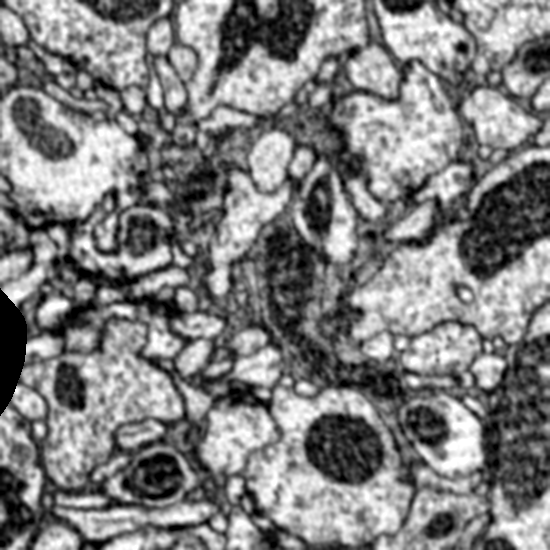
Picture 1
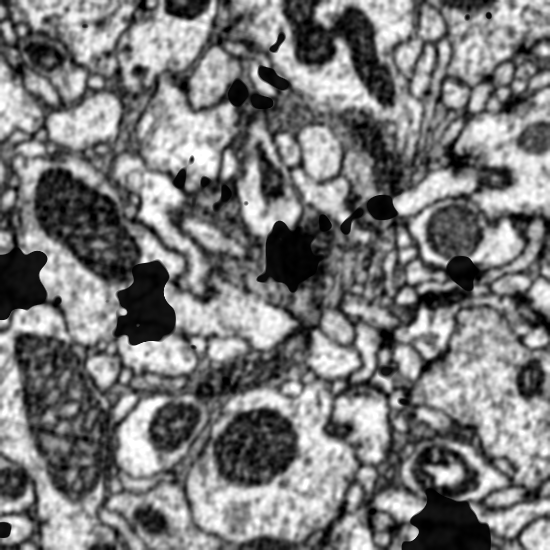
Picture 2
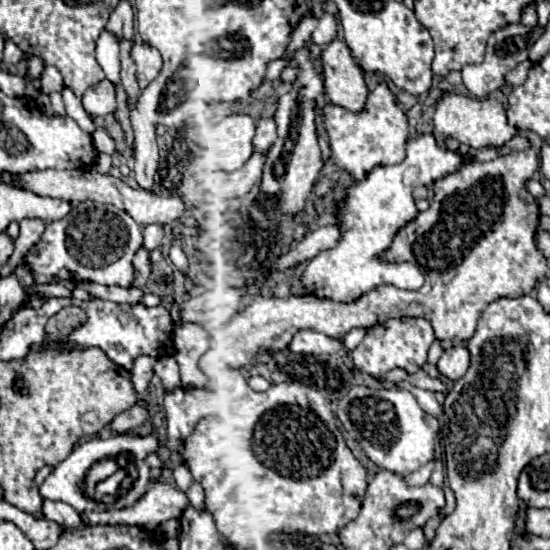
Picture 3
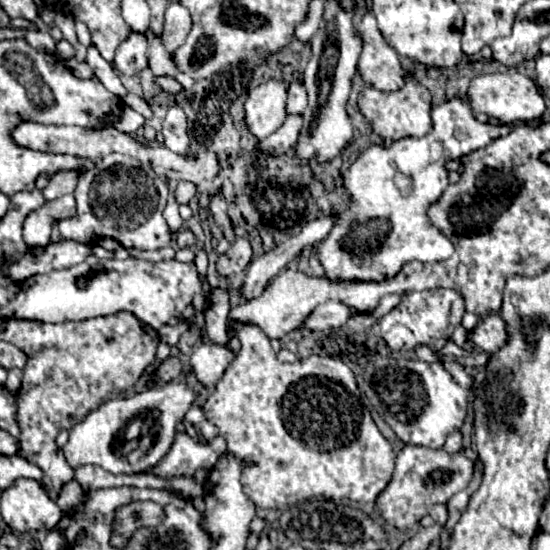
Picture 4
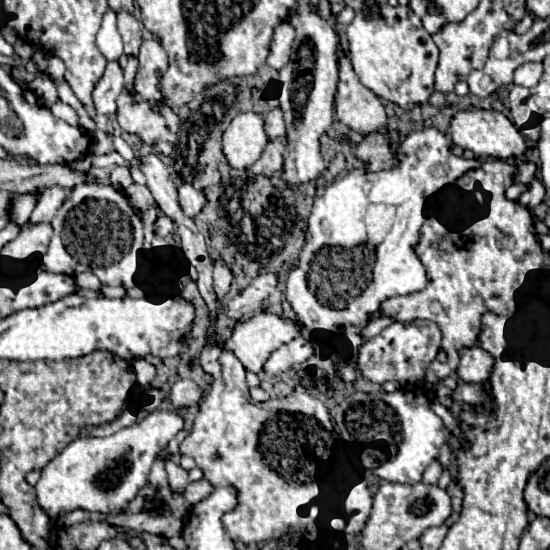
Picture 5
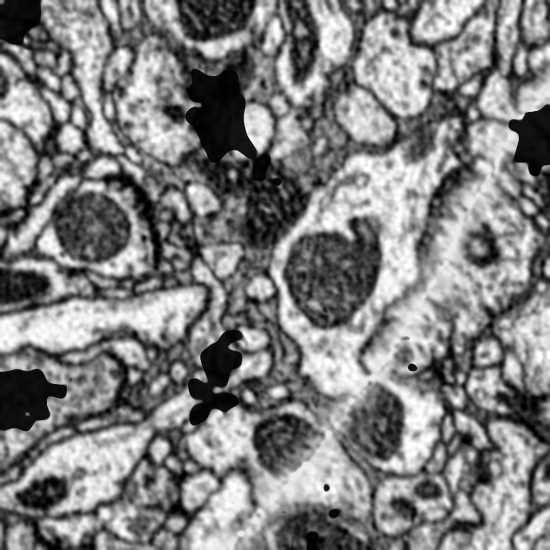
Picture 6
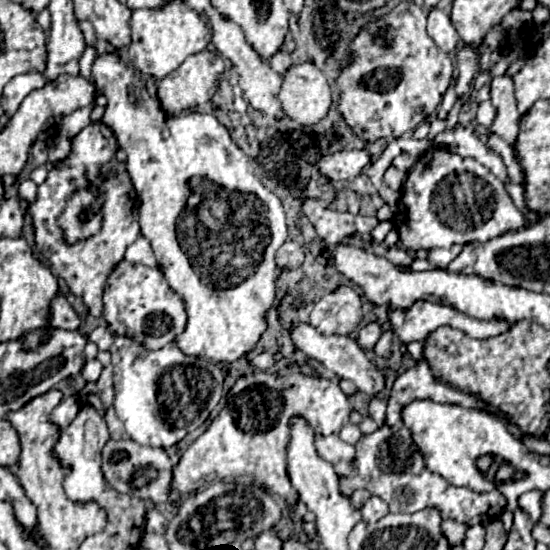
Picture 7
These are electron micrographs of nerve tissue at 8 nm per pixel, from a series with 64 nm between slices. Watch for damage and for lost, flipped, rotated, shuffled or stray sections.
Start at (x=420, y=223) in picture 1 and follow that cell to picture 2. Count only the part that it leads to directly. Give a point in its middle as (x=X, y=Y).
(x=214, y=242)

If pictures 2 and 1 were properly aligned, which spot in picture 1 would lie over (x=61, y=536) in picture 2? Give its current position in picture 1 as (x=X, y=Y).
(x=541, y=534)

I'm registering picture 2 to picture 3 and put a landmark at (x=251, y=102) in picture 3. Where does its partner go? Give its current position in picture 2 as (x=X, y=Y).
(x=297, y=108)

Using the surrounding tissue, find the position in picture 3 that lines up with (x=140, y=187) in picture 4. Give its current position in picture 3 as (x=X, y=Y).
(x=114, y=229)

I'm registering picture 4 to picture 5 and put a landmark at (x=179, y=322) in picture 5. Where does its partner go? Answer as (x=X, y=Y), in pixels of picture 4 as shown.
(x=205, y=287)

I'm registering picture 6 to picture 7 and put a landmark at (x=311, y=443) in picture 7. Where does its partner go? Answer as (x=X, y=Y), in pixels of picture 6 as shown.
(x=233, y=478)

